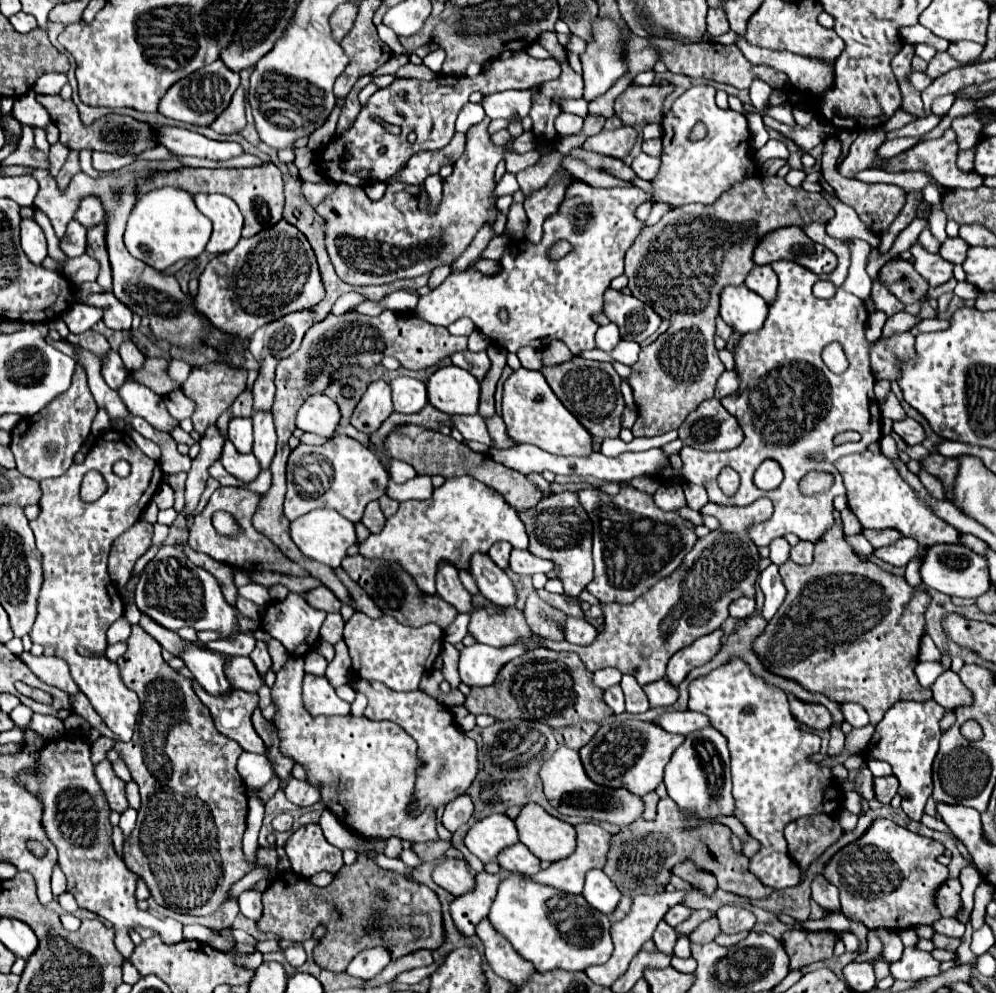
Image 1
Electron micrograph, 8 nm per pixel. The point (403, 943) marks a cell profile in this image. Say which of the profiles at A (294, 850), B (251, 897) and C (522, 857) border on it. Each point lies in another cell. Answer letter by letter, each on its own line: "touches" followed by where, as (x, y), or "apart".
A: touches (299, 874)
B: touches (261, 906)
C: apart

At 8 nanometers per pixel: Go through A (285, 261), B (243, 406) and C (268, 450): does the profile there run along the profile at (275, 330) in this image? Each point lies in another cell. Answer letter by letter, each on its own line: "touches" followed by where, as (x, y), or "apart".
A: touches (280, 317)
B: touches (252, 400)
C: touches (262, 410)

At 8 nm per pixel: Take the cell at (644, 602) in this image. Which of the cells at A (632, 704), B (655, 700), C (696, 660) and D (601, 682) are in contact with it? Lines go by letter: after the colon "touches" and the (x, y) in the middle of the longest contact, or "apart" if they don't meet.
A: touches (634, 677)
B: touches (653, 681)
C: touches (685, 647)
D: touches (609, 667)

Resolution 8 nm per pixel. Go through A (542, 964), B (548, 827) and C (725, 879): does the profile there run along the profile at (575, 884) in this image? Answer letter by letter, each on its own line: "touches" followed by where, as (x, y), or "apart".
A: touches (547, 885)
B: touches (574, 848)
C: touches (608, 852)

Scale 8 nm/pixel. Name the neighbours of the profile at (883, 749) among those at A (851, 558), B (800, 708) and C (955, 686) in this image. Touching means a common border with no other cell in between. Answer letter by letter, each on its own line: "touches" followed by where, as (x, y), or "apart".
A: touches (904, 700)
B: apart
C: touches (938, 703)

